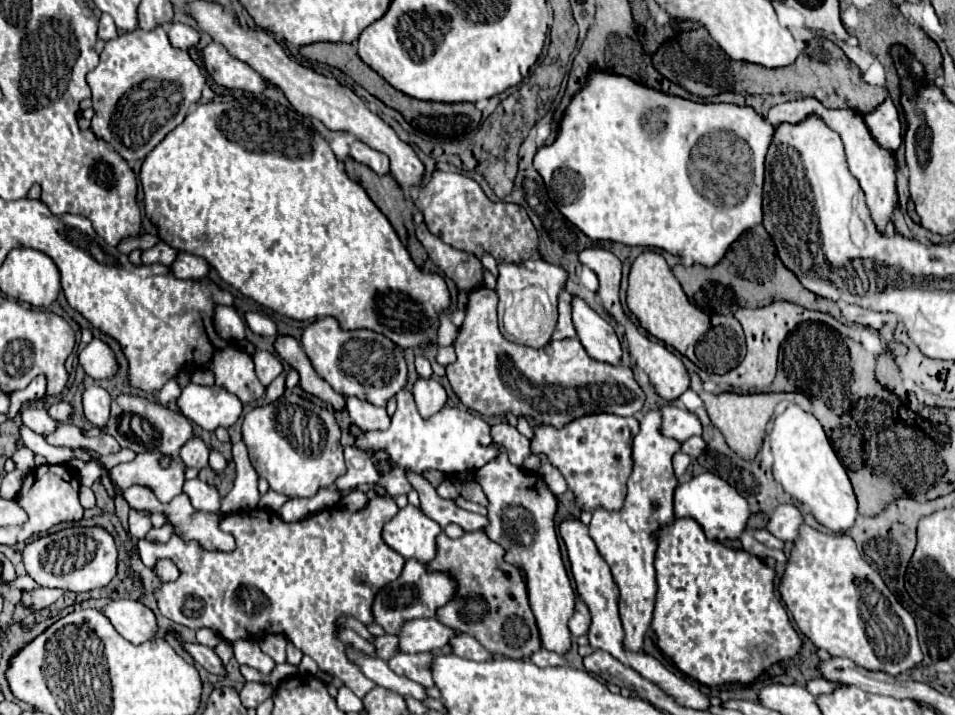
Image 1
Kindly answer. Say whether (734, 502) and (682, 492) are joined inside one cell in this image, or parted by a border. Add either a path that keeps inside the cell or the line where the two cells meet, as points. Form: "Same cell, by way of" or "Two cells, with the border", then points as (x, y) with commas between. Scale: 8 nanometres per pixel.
Same cell, by way of (715, 495), (685, 494)

